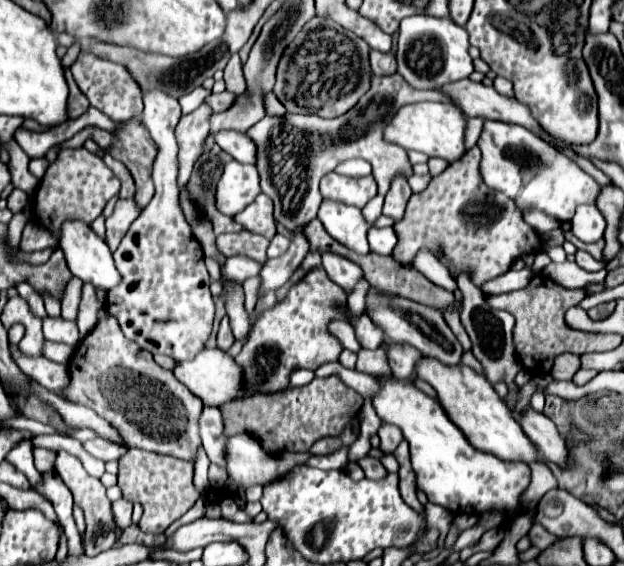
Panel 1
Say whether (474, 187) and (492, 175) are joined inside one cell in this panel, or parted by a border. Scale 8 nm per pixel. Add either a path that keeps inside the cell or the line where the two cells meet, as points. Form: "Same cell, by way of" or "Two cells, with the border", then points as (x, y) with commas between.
Two cells, with the border (477, 145), (481, 150), (479, 171), (484, 184), (488, 188), (501, 192), (510, 200), (513, 200), (523, 215)

